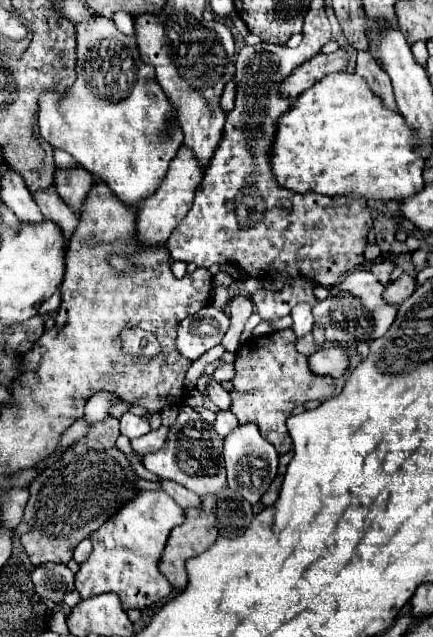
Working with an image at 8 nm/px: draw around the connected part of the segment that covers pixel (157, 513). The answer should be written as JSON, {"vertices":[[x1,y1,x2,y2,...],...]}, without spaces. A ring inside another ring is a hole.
{"vertices":[[142,490,134,502,126,502,102,530,90,536,92,554,76,574,76,588,82,598,114,592,122,600,124,610,148,608,172,592,170,582,160,574,158,560,174,526,184,522,184,510,162,490]]}

